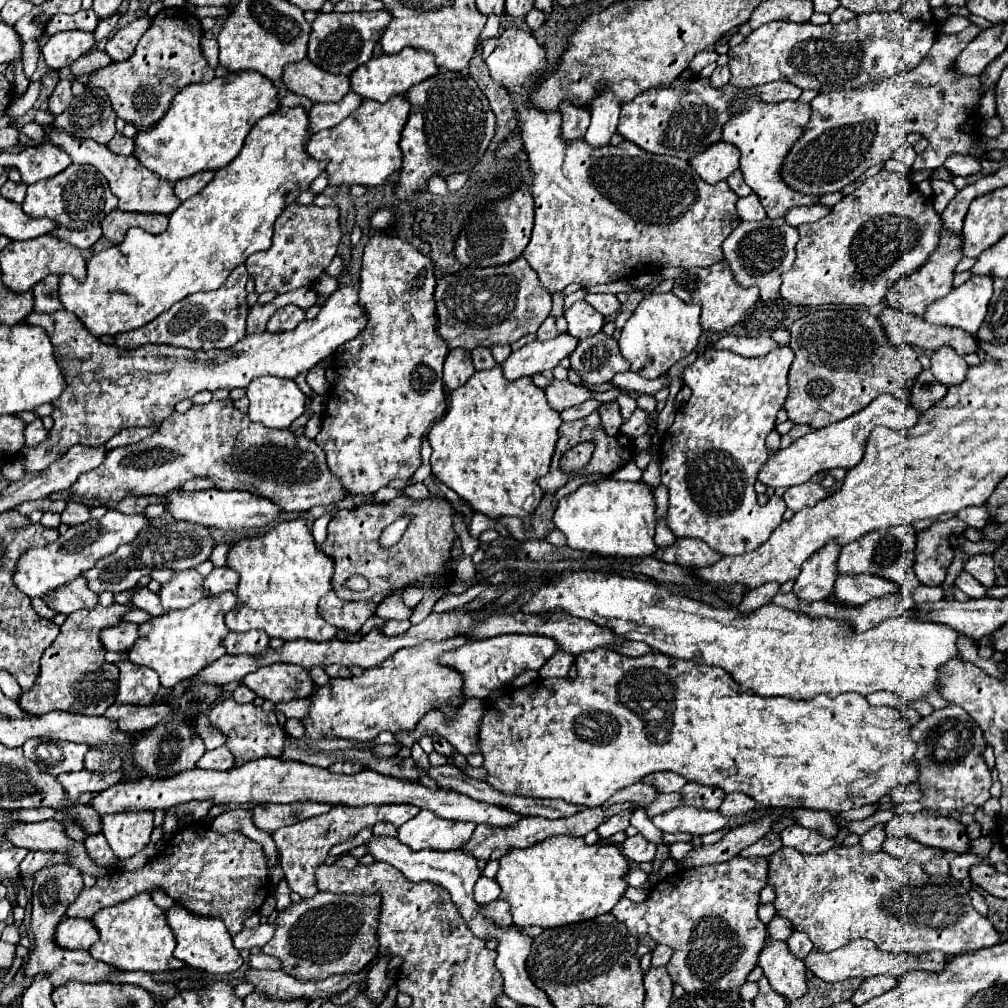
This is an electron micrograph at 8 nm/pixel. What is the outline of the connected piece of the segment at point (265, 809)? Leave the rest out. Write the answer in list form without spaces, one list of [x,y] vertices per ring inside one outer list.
[[[291,802],[291,804],[267,804],[253,808],[253,822],[265,832],[275,832],[283,826],[291,826],[299,820],[315,818],[331,810],[331,804],[321,802]]]

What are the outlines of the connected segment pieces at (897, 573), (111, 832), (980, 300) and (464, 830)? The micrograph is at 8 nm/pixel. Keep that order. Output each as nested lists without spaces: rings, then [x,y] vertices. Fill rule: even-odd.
[[[893,526],[891,530],[875,530],[875,534],[865,534],[859,538],[859,542],[849,542],[843,546],[837,568],[841,574],[873,574],[887,578],[901,588],[913,592],[921,586],[921,582],[915,578],[913,562],[915,562],[915,540],[917,530],[913,526]]]
[[[121,812],[103,816],[103,836],[119,860],[131,858],[149,844],[153,812]]]
[[[971,276],[959,288],[953,288],[947,296],[931,302],[927,306],[923,320],[937,326],[955,326],[963,328],[969,334],[977,334],[985,314],[987,304],[993,294],[991,278]]]
[[[421,810],[413,820],[399,828],[397,838],[411,850],[459,850],[473,834],[475,822],[443,820],[427,810]]]

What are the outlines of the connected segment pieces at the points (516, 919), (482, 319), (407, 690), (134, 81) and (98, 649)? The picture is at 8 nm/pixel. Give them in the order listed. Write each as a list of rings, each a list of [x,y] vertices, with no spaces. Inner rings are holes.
[[[553,836],[527,850],[505,854],[495,880],[501,886],[499,898],[509,904],[513,924],[555,928],[611,912],[627,888],[623,882],[627,868],[615,844],[585,844],[583,838]]]
[[[519,256],[509,264],[493,268],[463,268],[437,280],[435,286],[435,332],[447,342],[449,350],[511,344],[525,334],[535,334],[551,312],[551,294],[543,290],[535,270]]]
[[[457,636],[441,642],[423,642],[419,646],[397,650],[391,658],[383,660],[359,676],[333,678],[329,684],[319,686],[311,694],[307,716],[301,720],[305,726],[307,744],[319,738],[345,738],[369,742],[379,732],[409,732],[431,710],[431,702],[443,702],[461,694],[461,676],[439,662],[441,654],[465,644],[467,638]]]
[[[165,8],[153,18],[151,28],[139,40],[135,54],[125,62],[111,62],[109,66],[89,74],[89,86],[103,88],[107,92],[117,118],[133,124],[137,132],[149,130],[159,122],[159,118],[163,118],[173,96],[181,88],[215,78],[215,70],[207,64],[199,48],[201,34],[203,30],[199,20],[193,24],[187,8]]]
[[[113,604],[109,608],[95,606],[91,610],[83,608],[69,614],[55,642],[43,652],[41,672],[39,678],[35,680],[35,686],[31,690],[21,692],[21,698],[17,702],[21,710],[37,716],[51,710],[101,716],[107,710],[107,706],[115,702],[119,668],[103,660],[105,648],[99,642],[99,632],[105,626],[115,626],[117,622],[121,622],[127,610],[129,606]]]

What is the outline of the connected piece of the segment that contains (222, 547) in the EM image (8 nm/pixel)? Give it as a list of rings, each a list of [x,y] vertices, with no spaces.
[[[217,544],[215,546],[215,550],[213,550],[213,554],[211,554],[211,562],[213,562],[213,566],[215,568],[219,568],[219,566],[225,566],[225,560],[227,560],[227,550],[229,550],[229,544]]]

